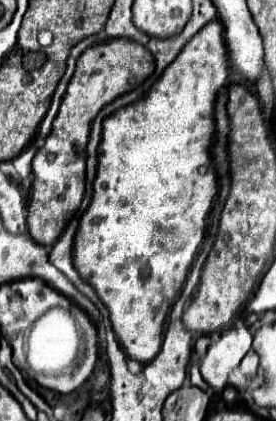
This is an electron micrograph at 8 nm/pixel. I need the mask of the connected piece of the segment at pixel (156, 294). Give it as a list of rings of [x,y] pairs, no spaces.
[[[209,21],[185,43],[145,97],[103,119],[93,201],[79,219],[73,239],[73,265],[107,307],[113,331],[127,357],[139,363],[147,363],[159,353],[165,317],[181,293],[191,261],[203,241],[205,217],[217,193],[217,179],[209,159],[209,145],[215,131],[213,105],[215,93],[225,85],[225,79],[227,49],[223,25]]]

